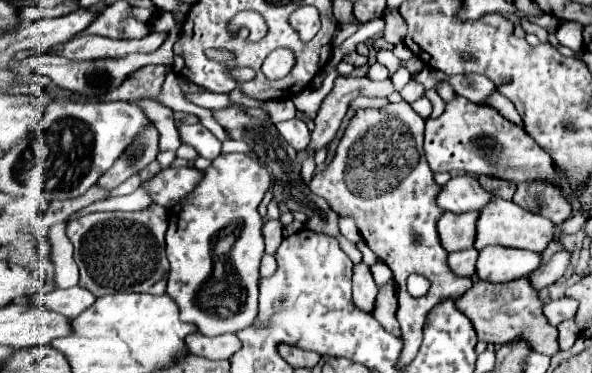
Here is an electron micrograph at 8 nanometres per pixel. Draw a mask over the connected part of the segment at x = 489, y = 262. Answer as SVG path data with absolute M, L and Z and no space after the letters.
M486 246L478 252L476 276L484 282L510 282L532 274L540 266L540 258L530 250Z

